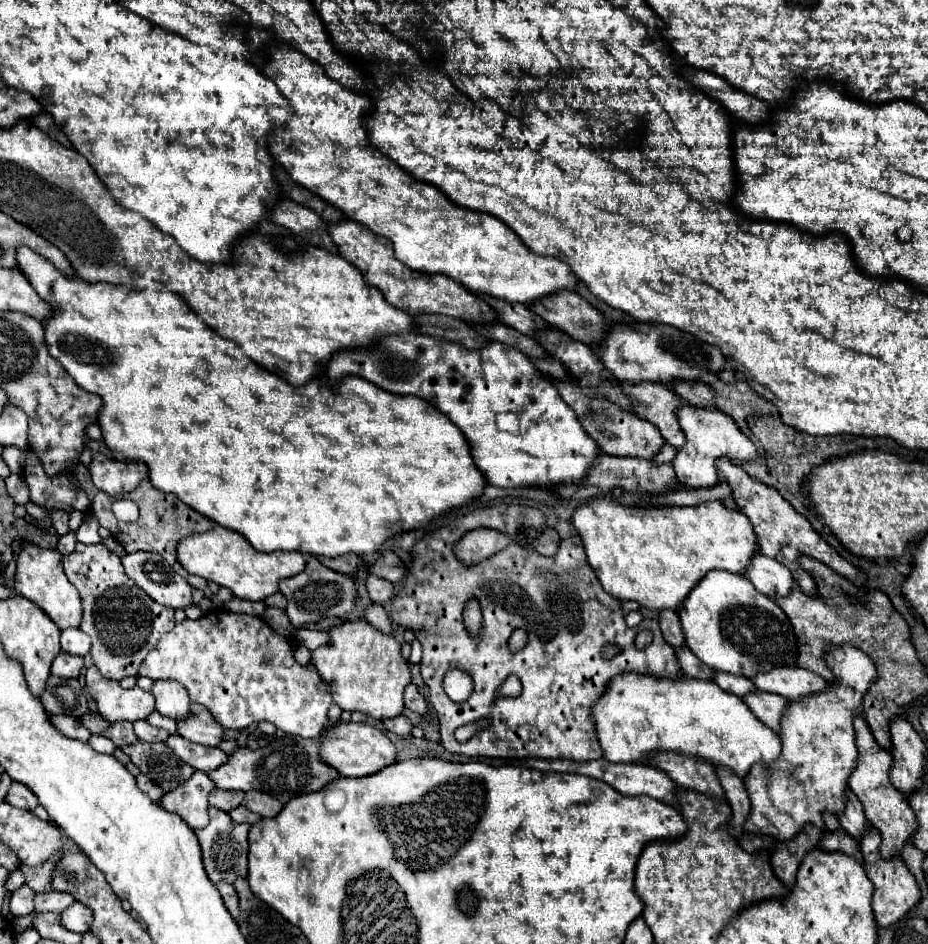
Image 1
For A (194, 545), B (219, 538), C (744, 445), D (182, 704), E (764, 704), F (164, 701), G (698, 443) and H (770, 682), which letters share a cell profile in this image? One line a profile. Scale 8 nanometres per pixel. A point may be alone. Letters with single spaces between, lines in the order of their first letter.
A B
C G
D F
E
H

